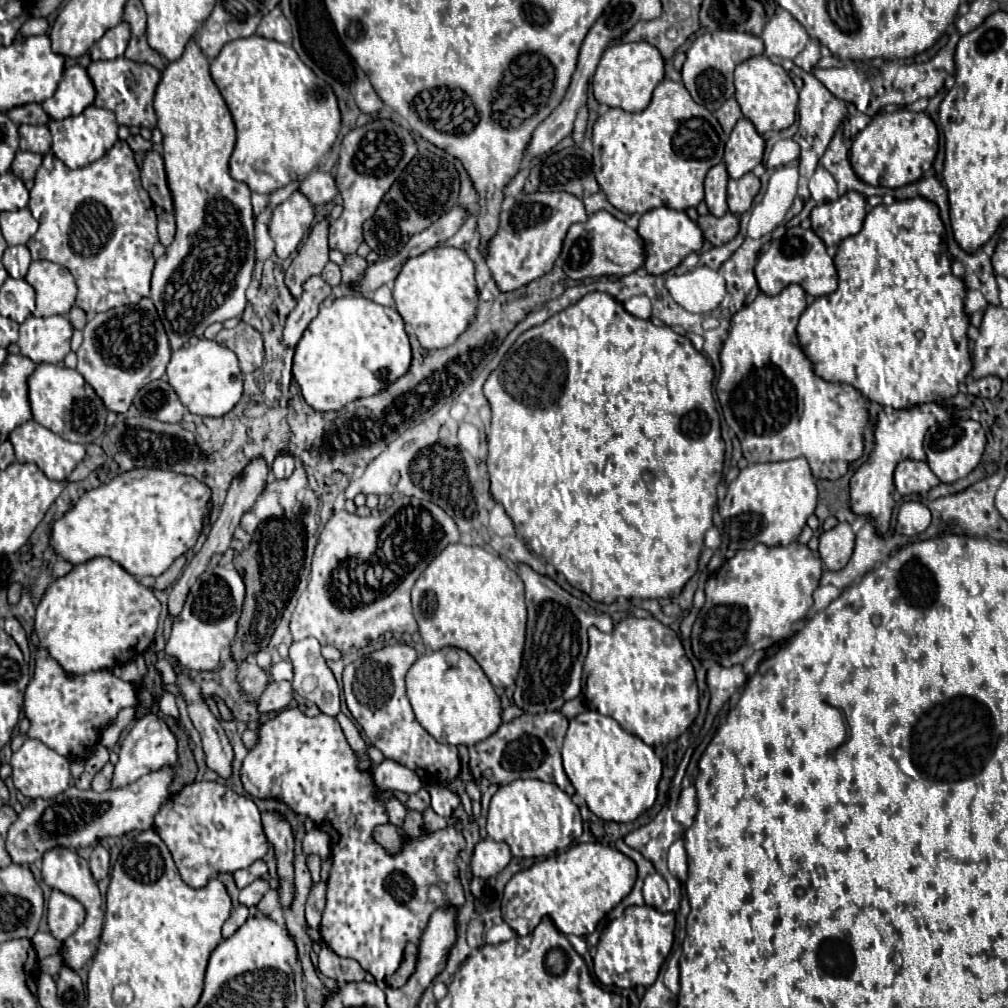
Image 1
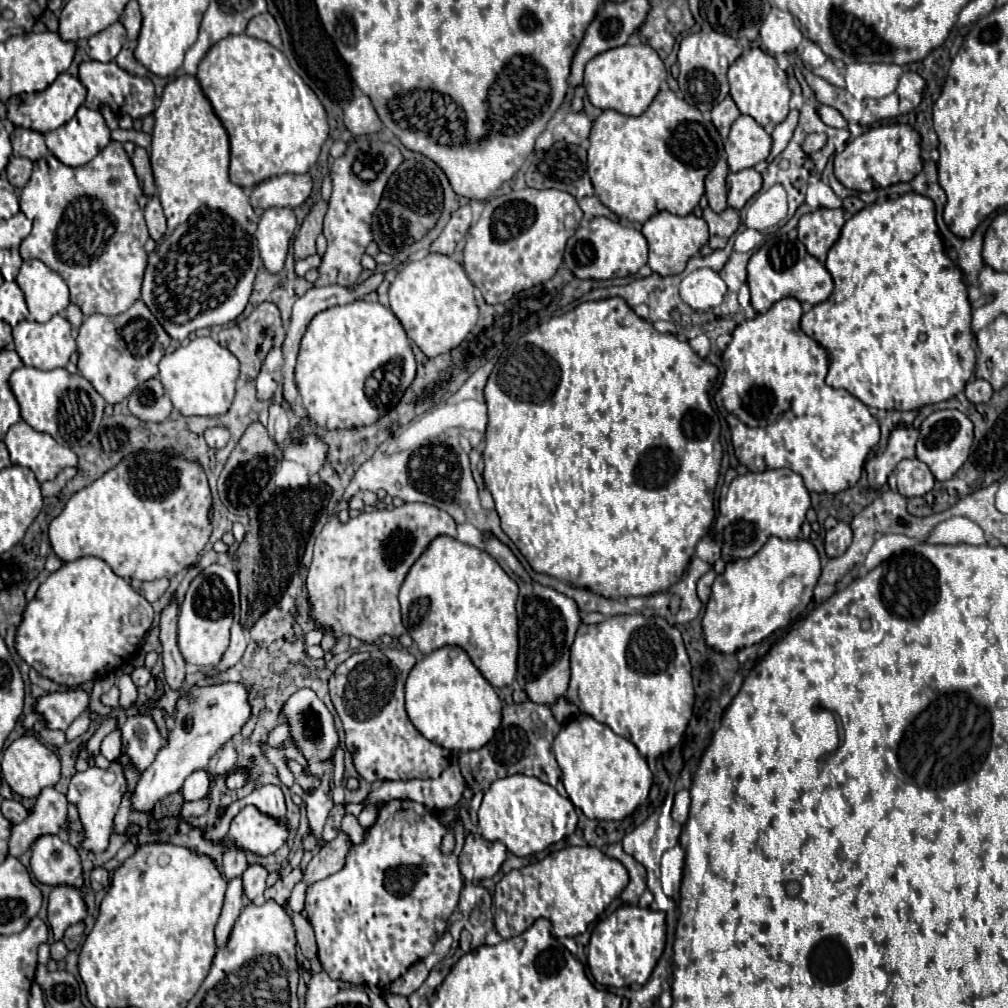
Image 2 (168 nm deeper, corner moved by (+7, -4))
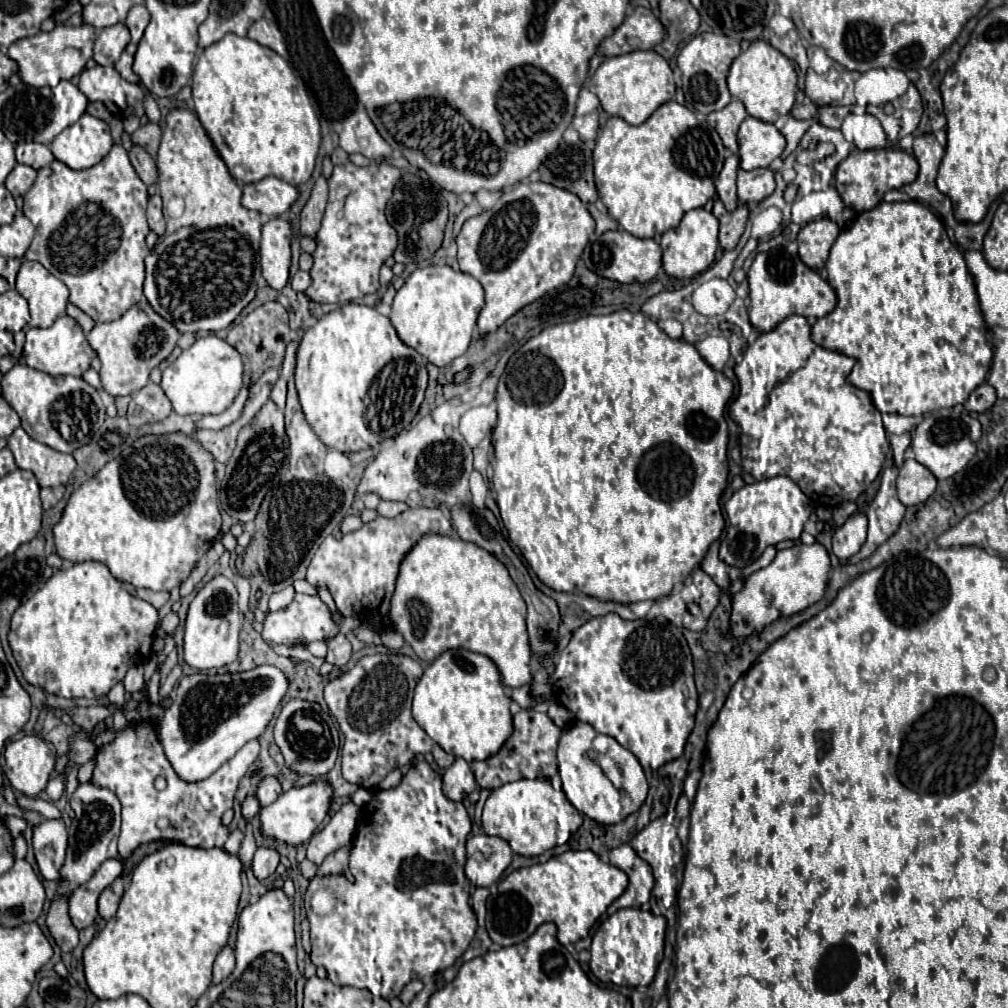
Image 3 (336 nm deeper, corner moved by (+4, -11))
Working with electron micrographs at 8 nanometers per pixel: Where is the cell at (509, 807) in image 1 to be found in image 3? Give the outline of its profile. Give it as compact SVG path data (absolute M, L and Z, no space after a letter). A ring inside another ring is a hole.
M517 780L491 790L483 808L483 830L487 836L499 836L521 856L539 856L557 844L563 844L581 826L583 818L561 790L553 790L549 780Z

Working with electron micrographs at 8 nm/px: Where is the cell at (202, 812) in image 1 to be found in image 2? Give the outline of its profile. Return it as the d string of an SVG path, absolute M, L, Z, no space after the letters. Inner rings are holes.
M246 805L230 825L224 837L224 847L238 845L256 855L270 855L280 849L288 839L288 823L276 821L266 813L260 813L254 805Z

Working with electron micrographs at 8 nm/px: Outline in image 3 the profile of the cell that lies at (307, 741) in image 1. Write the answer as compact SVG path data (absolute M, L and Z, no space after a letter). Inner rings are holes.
M418 761L416 765L409 769L409 772L403 776L401 784L395 788L395 790L379 790L373 800L369 804L365 804L363 808L363 814L361 814L361 820L359 820L359 828L355 832L355 840L353 840L353 848L351 848L351 874L353 874L353 882L349 882L347 878L343 876L335 876L335 878L313 878L303 900L305 900L305 908L307 908L307 918L311 922L311 944L313 944L313 950L311 950L311 962L315 966L323 966L327 970L327 978L337 984L337 986L353 986L353 988L365 988L369 990L371 994L375 996L381 996L385 1000L391 1000L395 996L399 996L399 992L403 990L403 986L411 980L417 980L417 978L423 978L427 974L435 974L439 970L445 970L449 968L469 946L469 942L473 940L475 936L475 928L477 928L477 920L473 916L473 910L469 906L469 896L467 896L467 890L469 890L469 880L465 878L463 874L463 856L465 856L465 840L471 832L471 818L465 810L463 804L459 802L451 802L443 796L441 792L441 778L431 770L431 766L427 764L427 761ZM319 888L327 888L335 894L335 908L331 914L327 916L319 916L315 912L311 912L309 908L309 900L313 896L313 892L317 892Z

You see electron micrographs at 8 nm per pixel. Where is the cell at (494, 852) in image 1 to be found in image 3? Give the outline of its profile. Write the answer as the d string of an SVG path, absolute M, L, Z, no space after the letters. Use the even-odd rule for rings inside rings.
M487 834L471 836L466 841L464 872L474 886L487 888L497 882L513 860L513 852L505 840Z

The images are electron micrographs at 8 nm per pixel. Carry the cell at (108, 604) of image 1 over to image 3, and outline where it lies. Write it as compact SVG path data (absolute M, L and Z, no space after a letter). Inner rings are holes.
M81 562L53 574L35 596L15 610L11 618L9 646L29 684L55 696L93 700L105 696L119 680L123 680L131 666L143 664L149 658L157 624L157 610L145 600L131 596L121 582L111 576L105 564Z

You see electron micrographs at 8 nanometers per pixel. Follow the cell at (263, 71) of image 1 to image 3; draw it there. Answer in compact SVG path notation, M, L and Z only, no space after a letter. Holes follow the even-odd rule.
M223 36L199 54L193 72L195 112L239 186L277 176L289 184L305 184L317 162L321 128L307 94L297 92L289 64L251 38Z

